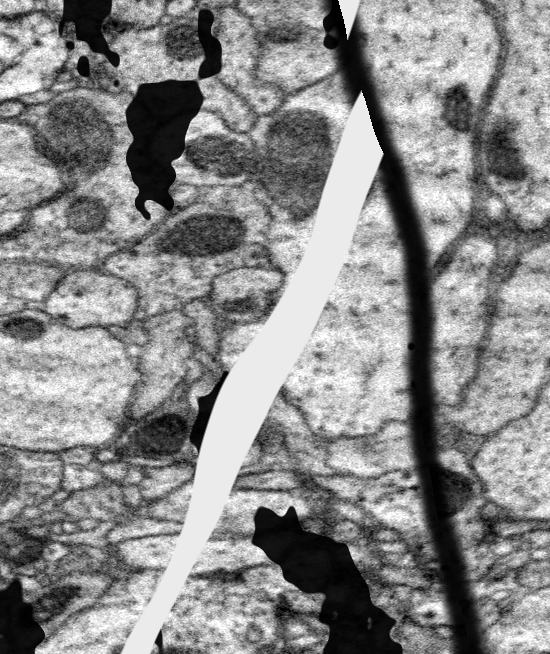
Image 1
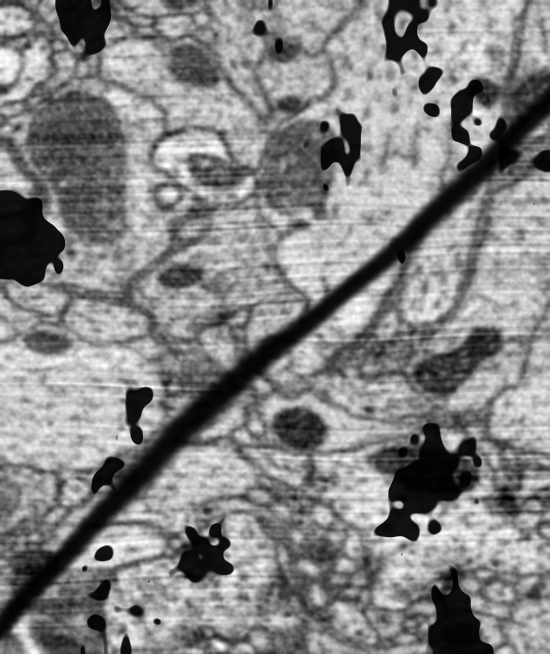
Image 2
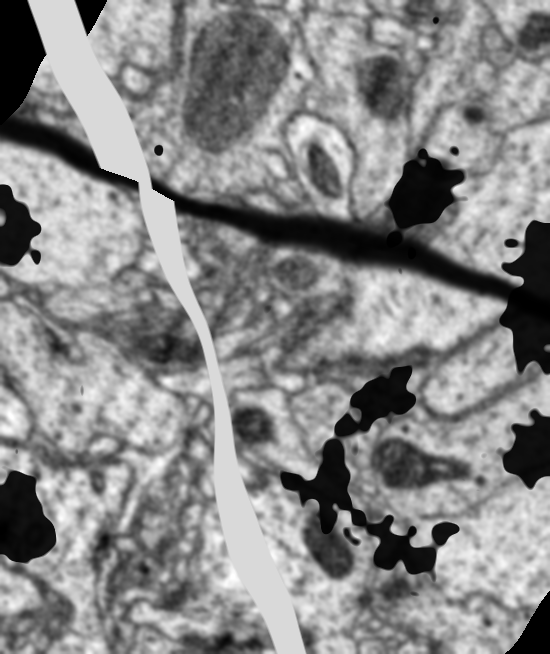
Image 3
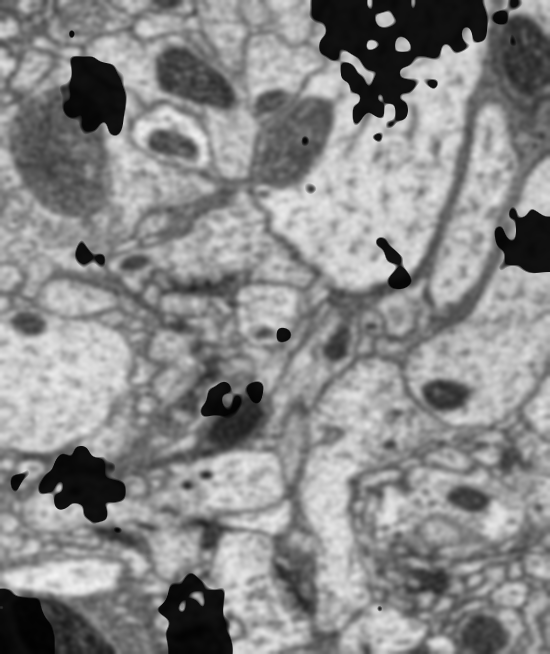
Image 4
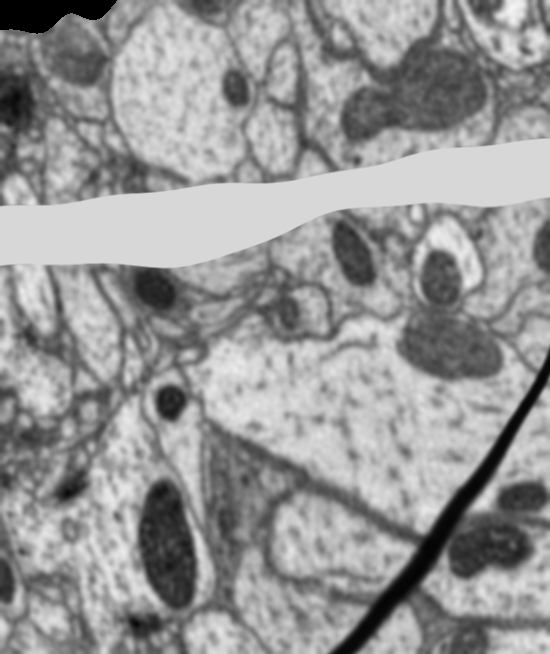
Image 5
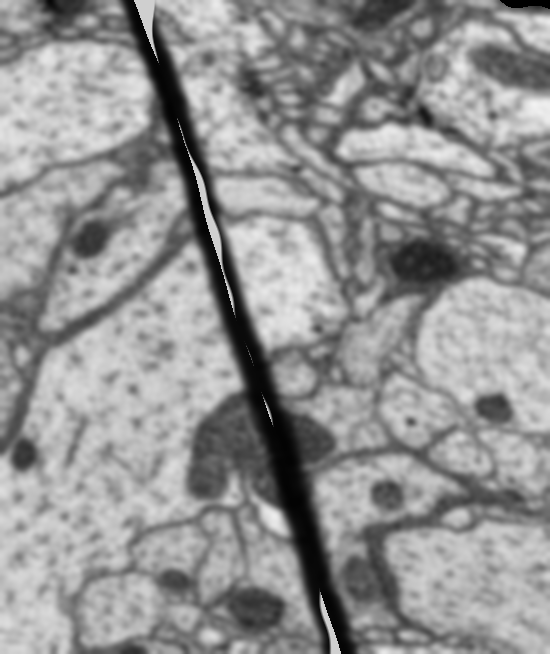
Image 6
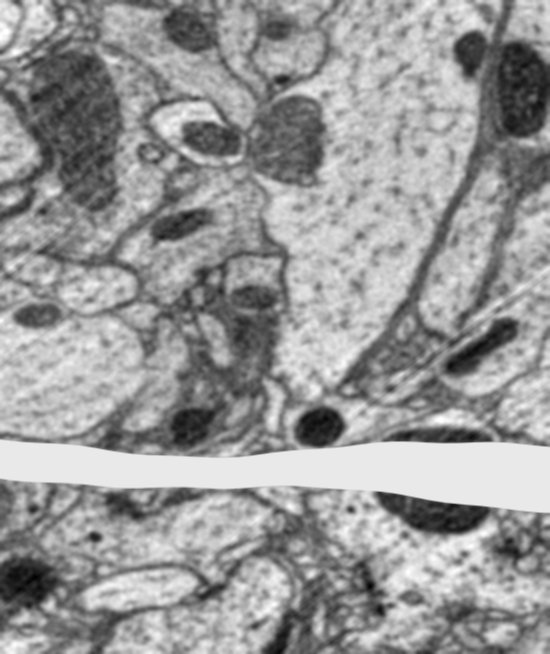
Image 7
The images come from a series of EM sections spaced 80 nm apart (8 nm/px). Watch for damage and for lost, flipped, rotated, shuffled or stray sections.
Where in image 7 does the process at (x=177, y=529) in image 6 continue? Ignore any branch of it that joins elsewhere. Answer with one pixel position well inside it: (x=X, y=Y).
(x=281, y=60)

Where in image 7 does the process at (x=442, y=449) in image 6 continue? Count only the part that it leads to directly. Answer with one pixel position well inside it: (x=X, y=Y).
(x=37, y=269)

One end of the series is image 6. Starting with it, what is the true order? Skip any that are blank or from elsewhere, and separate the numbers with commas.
6, 1, 5, 7, 2, 3, 4

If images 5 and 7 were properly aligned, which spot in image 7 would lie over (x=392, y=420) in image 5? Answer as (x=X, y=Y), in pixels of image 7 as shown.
(x=370, y=211)

